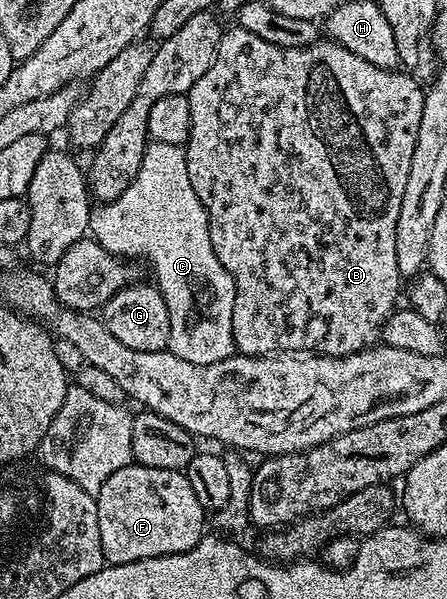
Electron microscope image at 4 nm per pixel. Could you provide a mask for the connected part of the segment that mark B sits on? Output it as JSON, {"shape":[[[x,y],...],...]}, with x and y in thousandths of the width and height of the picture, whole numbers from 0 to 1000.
{"shape":[[[532,42],[501,50],[477,109],[459,115],[441,142],[416,155],[427,214],[414,250],[432,322],[441,322],[454,354],[463,357],[477,422],[521,474],[521,569],[532,591],[602,593],[622,583],[633,589],[787,593],[850,571],[857,544],[888,516],[890,506],[884,504],[897,499],[897,461],[888,449],[888,361],[897,356],[897,329],[906,324],[906,302],[924,269],[924,242],[933,242],[949,157],[937,134],[922,125],[893,115],[864,119],[843,109],[826,109],[817,95],[781,88],[781,82],[758,72],[716,68],[687,78],[638,82],[629,75],[602,75],[602,68]]]}

